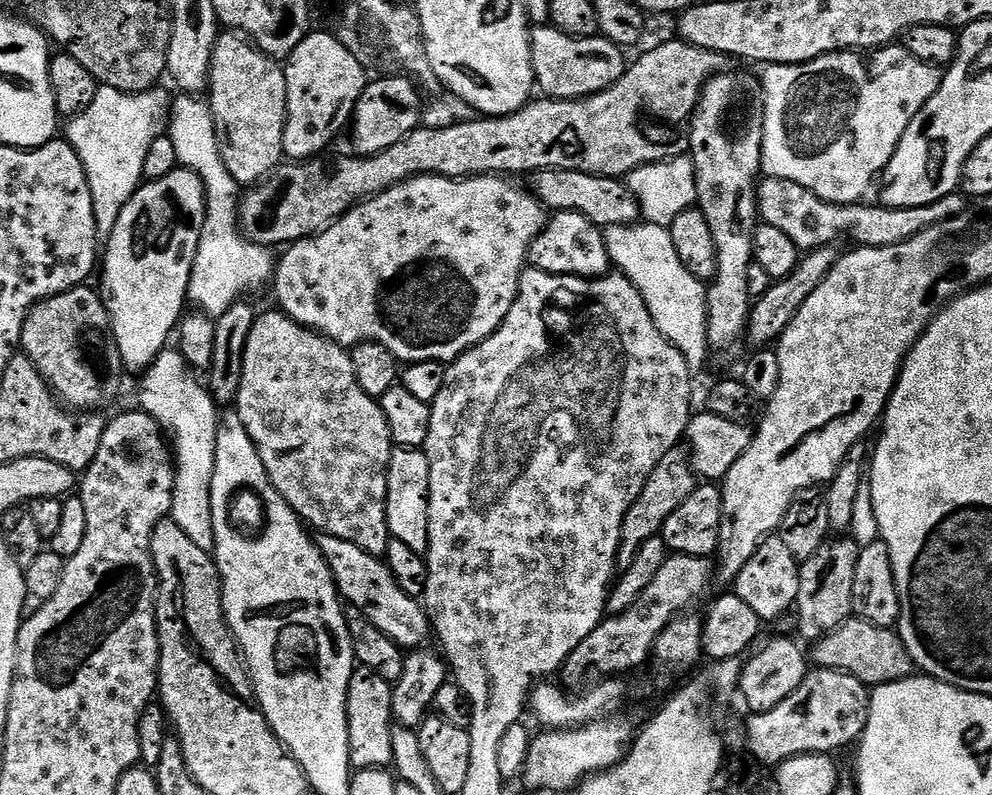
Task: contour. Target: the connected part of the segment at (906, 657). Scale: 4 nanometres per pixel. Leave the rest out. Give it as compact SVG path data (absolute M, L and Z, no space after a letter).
M859 618L846 620L844 626L821 638L813 648L812 660L817 667L844 670L872 688L909 679L916 670L915 659L897 631L879 628Z

